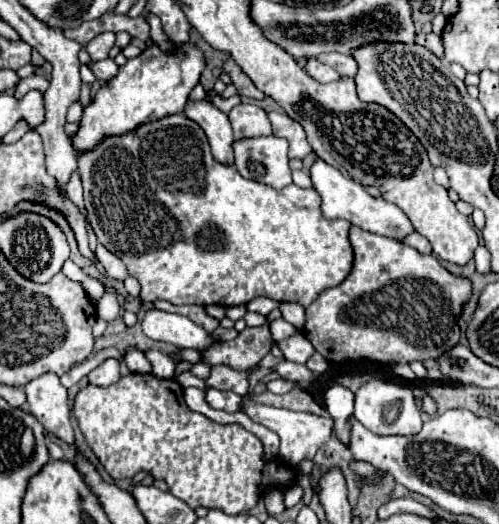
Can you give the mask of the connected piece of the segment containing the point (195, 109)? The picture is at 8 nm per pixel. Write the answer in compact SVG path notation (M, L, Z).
M205 98L197 102L189 100L185 106L185 116L203 128L203 132L209 138L215 160L223 164L233 164L233 132L227 114L223 114L219 108L211 104L211 100Z

